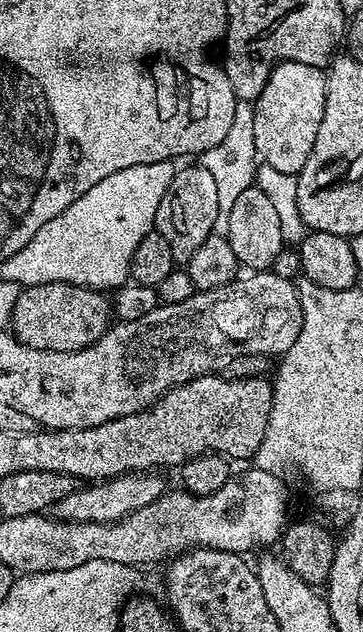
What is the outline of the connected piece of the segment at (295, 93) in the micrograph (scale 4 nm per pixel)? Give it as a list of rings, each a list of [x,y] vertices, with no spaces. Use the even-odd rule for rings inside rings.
[[[280,63],[267,77],[267,85],[253,103],[255,117],[255,149],[261,163],[279,169],[279,173],[301,174],[311,149],[315,149],[315,137],[319,133],[319,121],[323,121],[323,109],[327,97],[326,72],[319,67],[302,63]]]

